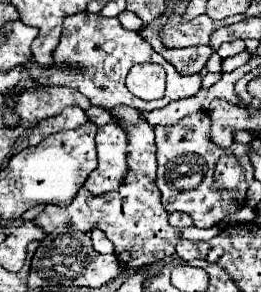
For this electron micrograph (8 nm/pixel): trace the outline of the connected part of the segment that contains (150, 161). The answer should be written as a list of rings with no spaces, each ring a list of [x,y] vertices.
[[[116,107],[110,109],[110,115],[116,119],[118,125],[124,127],[128,137],[128,173],[124,177],[124,183],[120,189],[102,193],[98,197],[92,197],[86,187],[81,187],[74,201],[68,207],[56,207],[48,205],[42,213],[36,215],[34,223],[42,227],[42,231],[48,235],[56,229],[74,229],[82,233],[90,233],[94,229],[100,229],[106,233],[106,237],[114,245],[114,253],[118,257],[120,271],[126,269],[142,269],[148,267],[164,257],[174,255],[174,247],[178,239],[191,241],[207,241],[220,233],[220,227],[200,229],[188,227],[188,229],[176,229],[168,225],[168,213],[164,211],[160,203],[160,191],[156,187],[156,145],[154,145],[154,127],[148,125],[138,109],[132,107]]]

